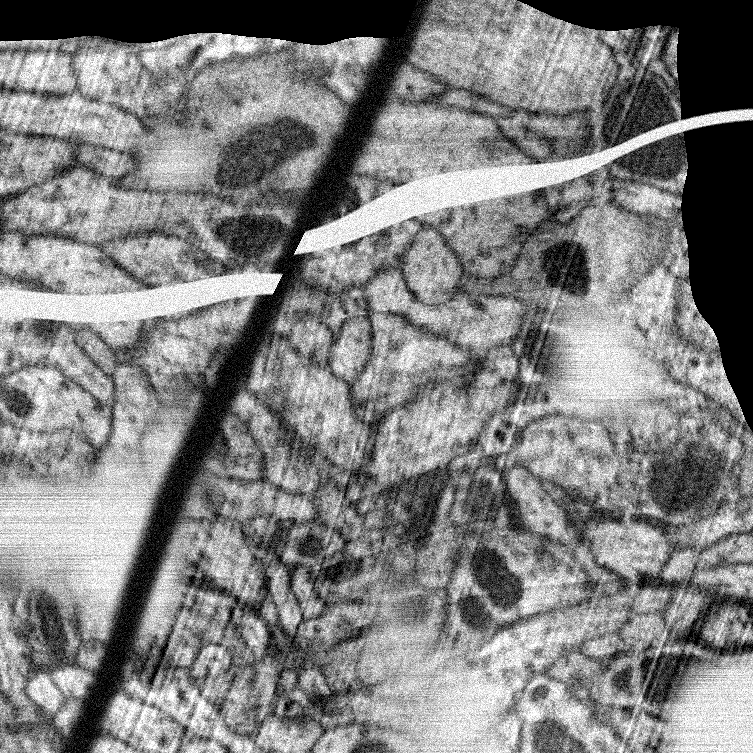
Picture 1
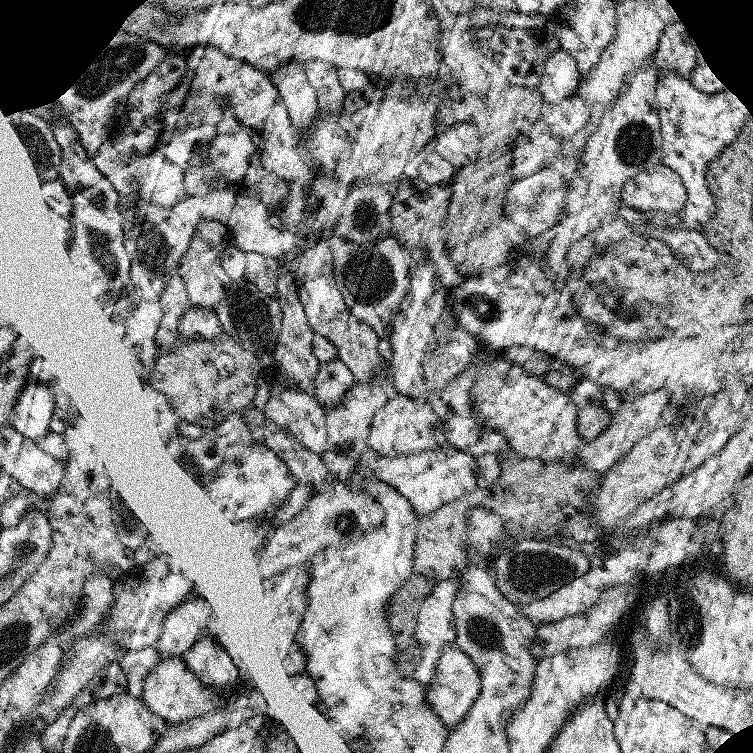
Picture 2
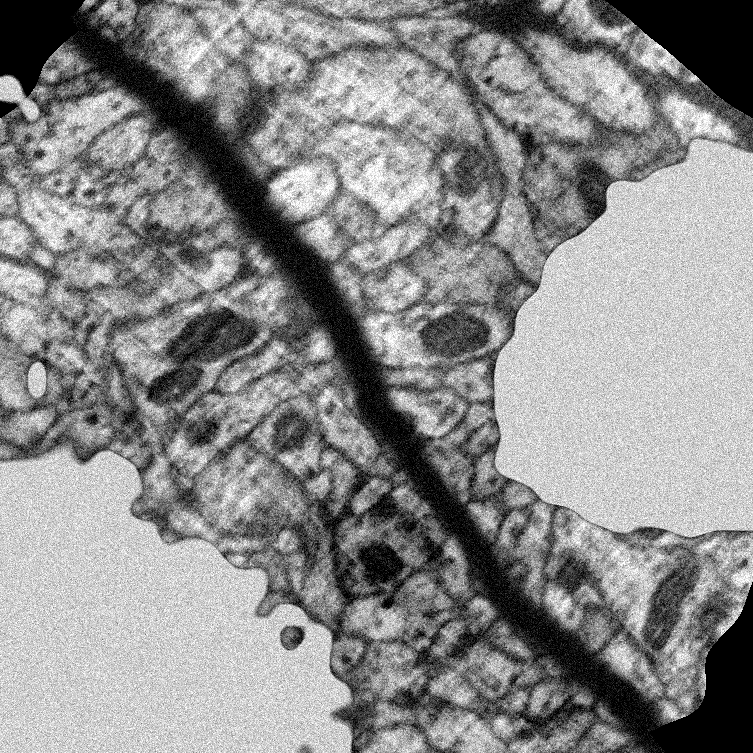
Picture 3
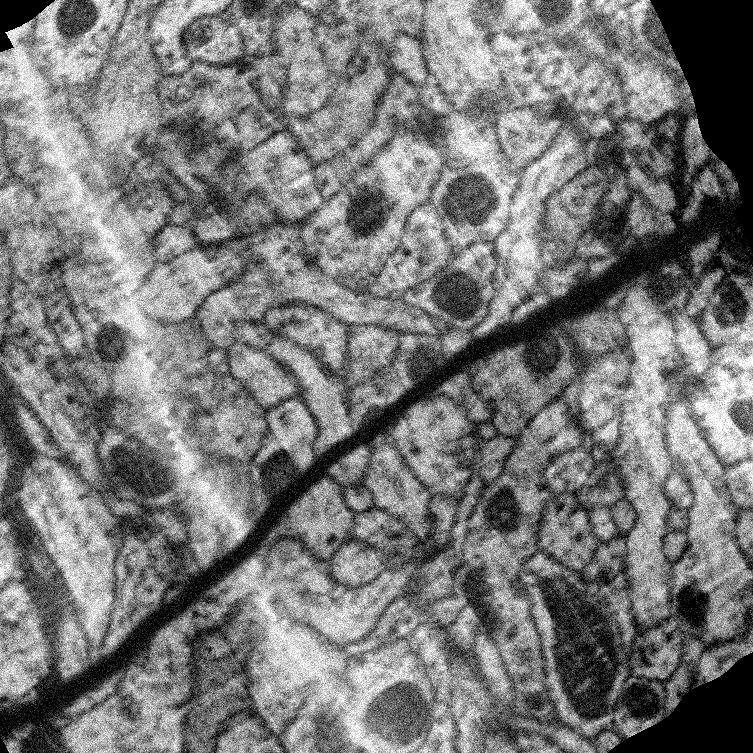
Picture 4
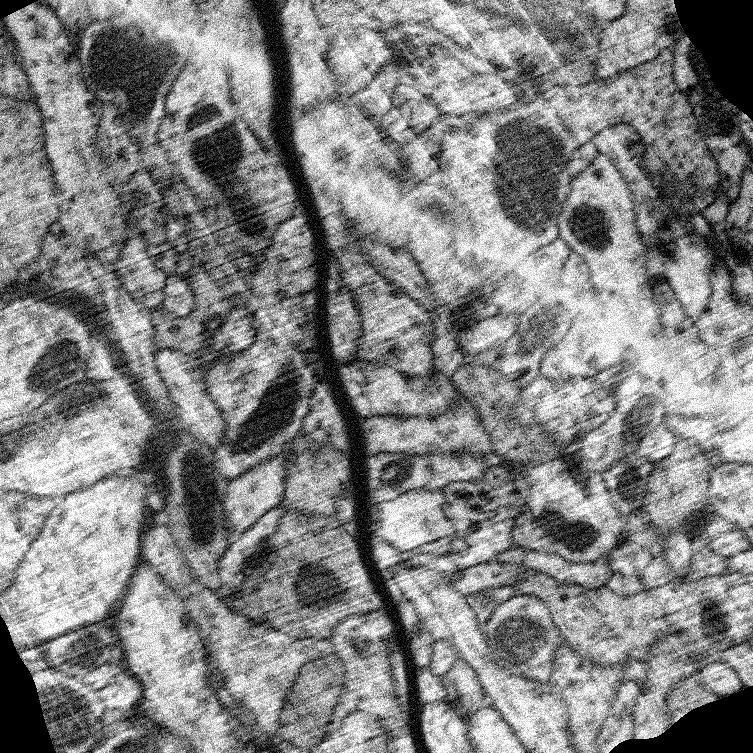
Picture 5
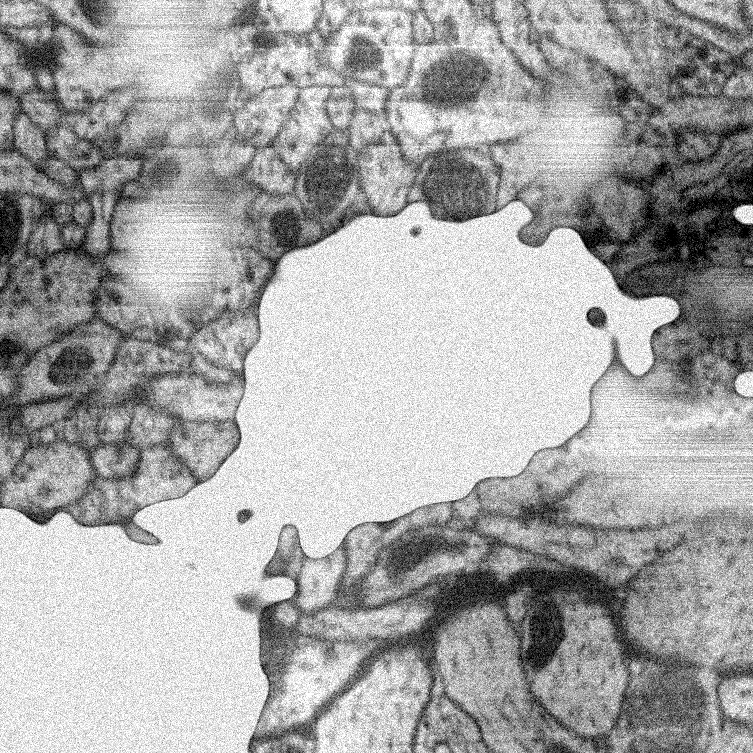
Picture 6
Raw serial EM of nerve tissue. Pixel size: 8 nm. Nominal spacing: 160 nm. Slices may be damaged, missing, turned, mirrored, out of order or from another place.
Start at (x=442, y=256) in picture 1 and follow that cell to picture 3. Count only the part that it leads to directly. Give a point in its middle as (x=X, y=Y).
(x=306, y=192)

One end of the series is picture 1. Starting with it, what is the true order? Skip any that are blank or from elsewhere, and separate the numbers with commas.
1, 3, 4, 2, 6, 5

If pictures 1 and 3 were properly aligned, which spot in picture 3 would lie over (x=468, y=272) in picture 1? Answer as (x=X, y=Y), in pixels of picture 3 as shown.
(x=284, y=160)

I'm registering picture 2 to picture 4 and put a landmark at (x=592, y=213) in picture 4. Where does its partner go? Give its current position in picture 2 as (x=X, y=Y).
(x=253, y=171)

